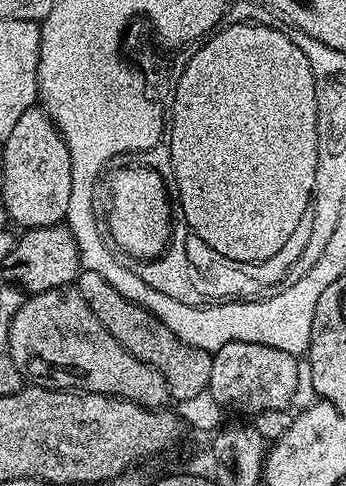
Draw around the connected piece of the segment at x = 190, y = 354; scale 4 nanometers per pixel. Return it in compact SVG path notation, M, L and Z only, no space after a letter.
M85 269L79 271L76 286L84 301L88 301L88 309L96 313L100 325L104 325L104 329L108 329L108 333L112 333L112 337L116 337L116 341L120 341L120 345L124 345L124 349L132 353L132 357L144 361L149 367L156 369L160 377L164 377L171 400L181 401L196 397L196 393L208 390L214 360L211 352L196 349L180 341L180 337L176 337L176 333L172 333L172 329L164 325L164 321L160 321L151 311L136 305L116 289L112 289L112 285L108 285L108 281L100 277L100 273Z

